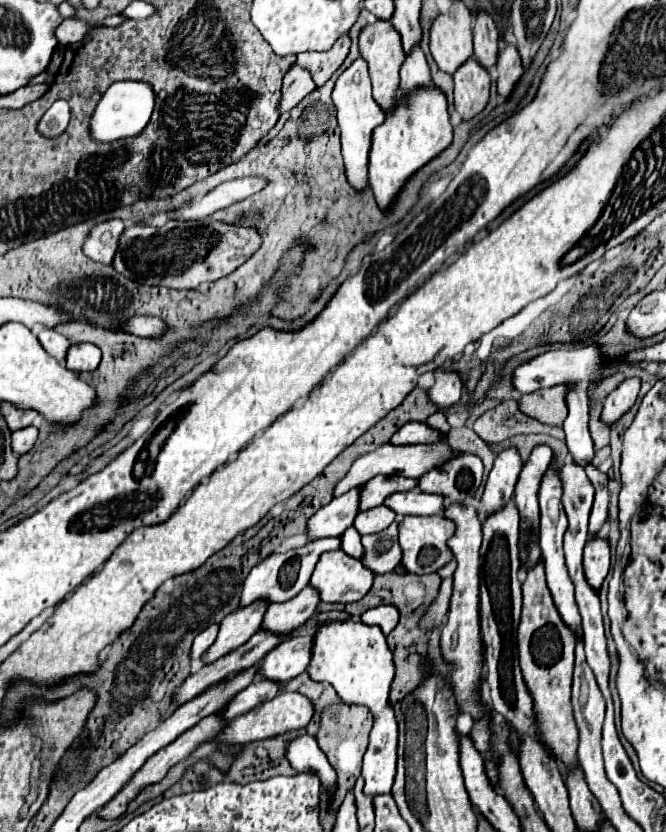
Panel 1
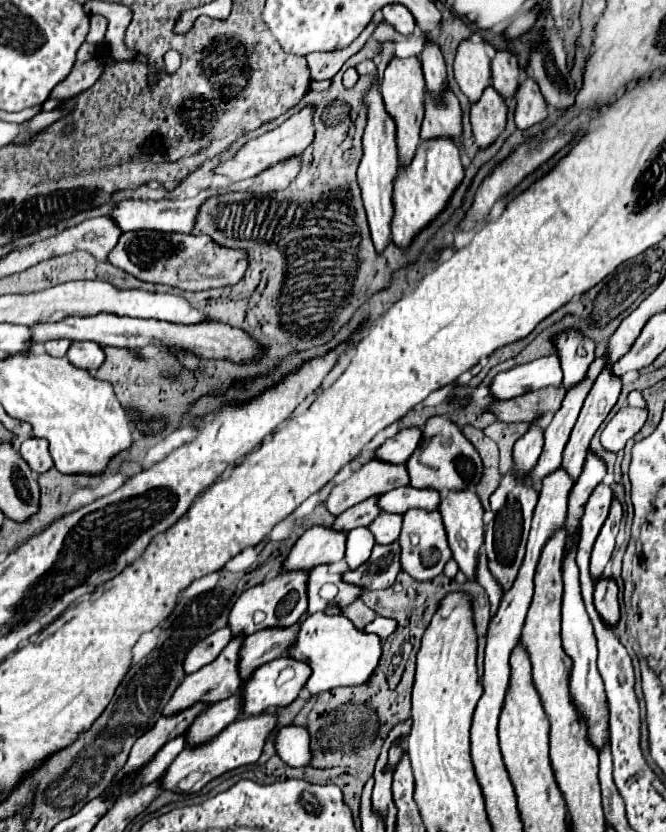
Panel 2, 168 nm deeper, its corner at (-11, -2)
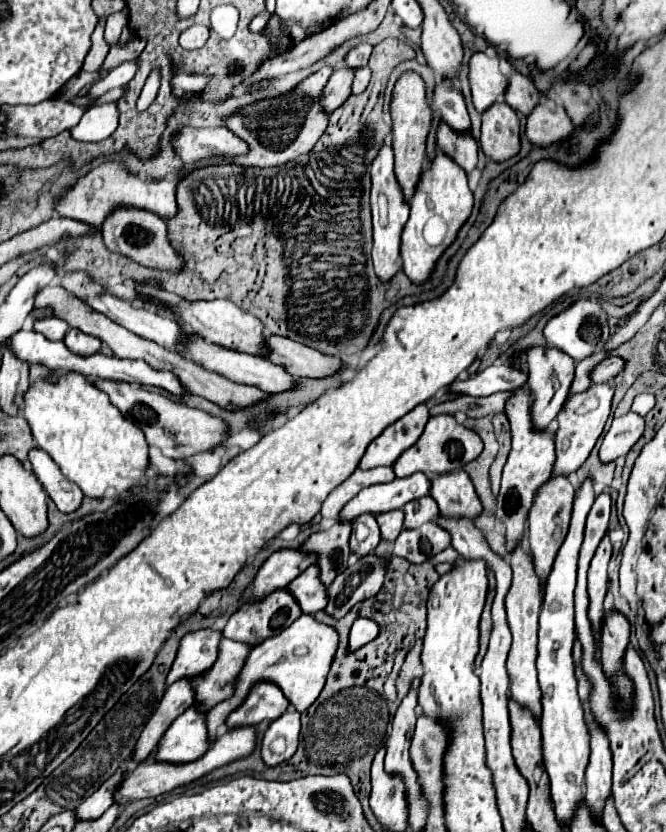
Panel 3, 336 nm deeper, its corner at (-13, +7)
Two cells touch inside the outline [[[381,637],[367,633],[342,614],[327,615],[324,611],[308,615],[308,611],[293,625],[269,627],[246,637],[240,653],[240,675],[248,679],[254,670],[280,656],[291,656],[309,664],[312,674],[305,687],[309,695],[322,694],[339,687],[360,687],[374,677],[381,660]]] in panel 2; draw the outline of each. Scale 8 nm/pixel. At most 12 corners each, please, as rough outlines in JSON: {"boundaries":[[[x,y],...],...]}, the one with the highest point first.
{"boundaries":[[[300,624],[269,627],[246,637],[240,675],[288,655]],[[342,614],[307,615],[288,656],[305,692],[370,683],[381,637]]]}

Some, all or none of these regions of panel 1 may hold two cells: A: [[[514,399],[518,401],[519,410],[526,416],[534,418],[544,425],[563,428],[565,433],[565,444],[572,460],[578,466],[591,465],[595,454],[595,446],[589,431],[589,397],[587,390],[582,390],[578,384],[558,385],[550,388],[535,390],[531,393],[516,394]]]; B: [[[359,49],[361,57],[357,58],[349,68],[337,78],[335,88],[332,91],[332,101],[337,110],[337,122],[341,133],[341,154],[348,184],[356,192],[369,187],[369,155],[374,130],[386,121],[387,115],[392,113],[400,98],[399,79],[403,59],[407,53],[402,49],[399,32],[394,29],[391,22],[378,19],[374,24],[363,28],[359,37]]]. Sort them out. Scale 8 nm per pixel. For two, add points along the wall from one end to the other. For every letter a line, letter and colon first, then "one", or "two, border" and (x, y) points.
A: two, border (568, 386), (564, 396), (566, 417), (561, 426)
B: two, border (361, 56), (366, 62), (368, 69), (373, 99), (387, 114)

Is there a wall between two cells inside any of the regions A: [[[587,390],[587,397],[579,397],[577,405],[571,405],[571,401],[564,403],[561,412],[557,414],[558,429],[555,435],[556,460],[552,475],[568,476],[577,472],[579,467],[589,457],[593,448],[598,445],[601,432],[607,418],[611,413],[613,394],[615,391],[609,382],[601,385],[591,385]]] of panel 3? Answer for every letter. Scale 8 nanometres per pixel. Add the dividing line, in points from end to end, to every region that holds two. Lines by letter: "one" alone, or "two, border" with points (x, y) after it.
A: one

